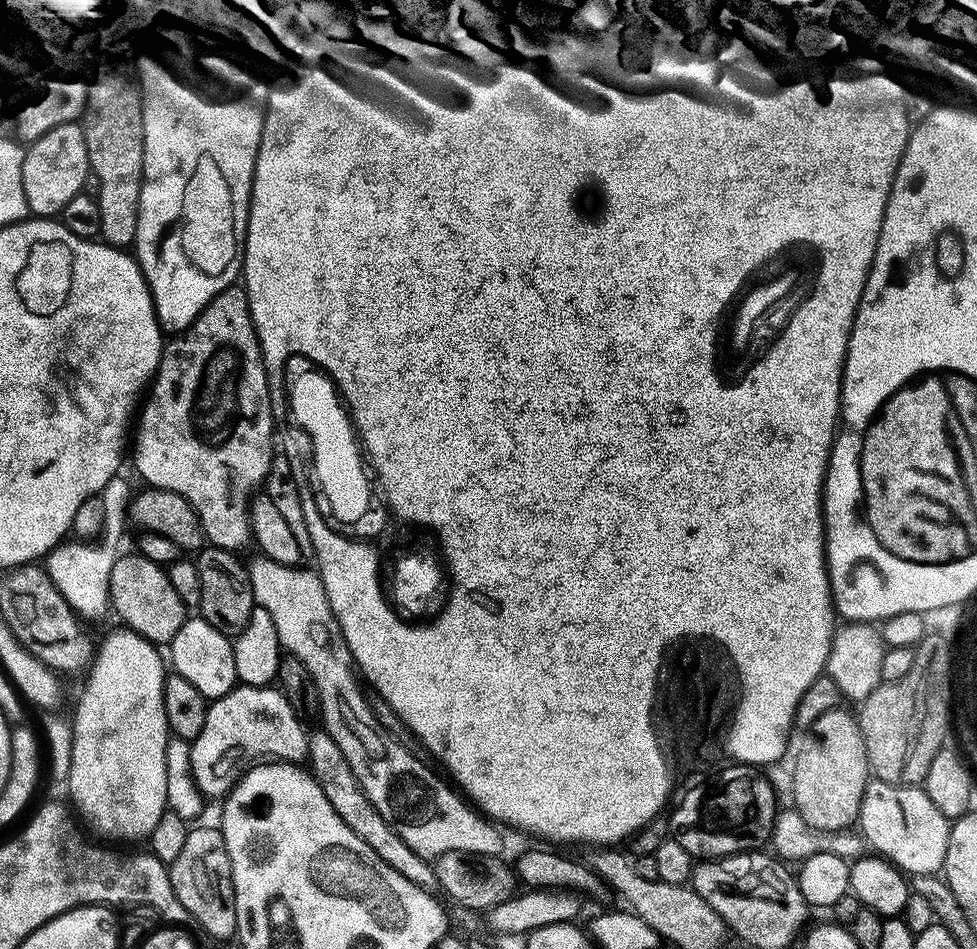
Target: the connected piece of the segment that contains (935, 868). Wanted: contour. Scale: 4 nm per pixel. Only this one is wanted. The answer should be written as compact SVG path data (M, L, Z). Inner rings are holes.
M869 783L861 802L858 824L864 827L864 836L872 843L871 851L889 864L896 865L909 877L939 877L943 873L952 824L942 814L942 810L934 806L923 787Z

